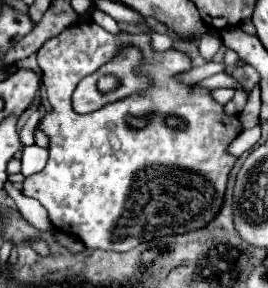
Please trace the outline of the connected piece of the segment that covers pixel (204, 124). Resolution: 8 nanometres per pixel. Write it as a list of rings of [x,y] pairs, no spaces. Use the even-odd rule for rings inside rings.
[[[80,22],[44,42],[38,50],[42,82],[52,104],[52,112],[40,122],[40,130],[50,140],[50,156],[42,172],[24,180],[22,194],[36,198],[48,210],[52,226],[58,232],[76,234],[88,248],[128,252],[140,244],[140,238],[132,238],[130,234],[148,234],[150,230],[160,230],[160,234],[186,234],[188,230],[200,230],[200,226],[216,218],[224,202],[228,174],[236,162],[228,146],[242,132],[242,124],[238,116],[228,116],[224,112],[224,106],[212,98],[210,90],[176,80],[176,74],[192,68],[190,56],[172,48],[155,52],[151,46],[148,34],[110,34],[96,22]],[[134,42],[142,48],[142,72],[150,74],[150,86],[140,94],[108,104],[96,114],[76,114],[72,110],[72,92],[84,74],[92,74],[92,70],[98,70],[108,58],[112,60],[117,56],[123,46]]]

